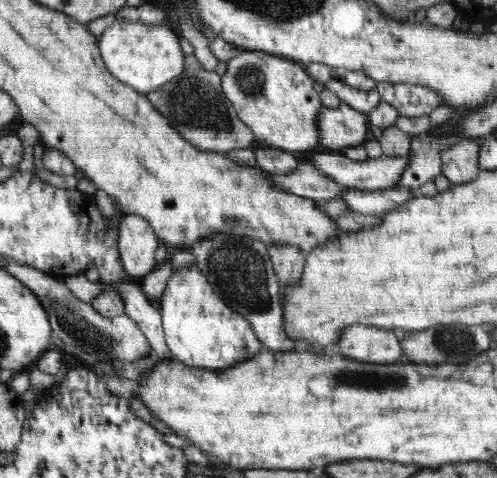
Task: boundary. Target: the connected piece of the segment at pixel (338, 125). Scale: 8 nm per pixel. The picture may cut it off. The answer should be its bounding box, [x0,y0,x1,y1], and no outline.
[318,103,373,153]

